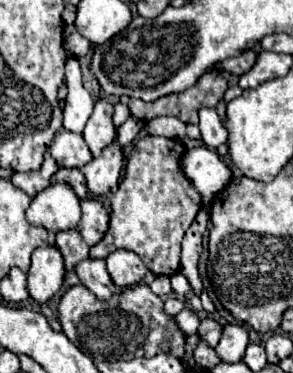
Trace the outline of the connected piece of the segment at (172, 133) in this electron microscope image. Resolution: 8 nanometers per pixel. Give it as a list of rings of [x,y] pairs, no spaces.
[[[158,116],[146,122],[146,130],[150,136],[164,136],[174,140],[180,140],[186,136],[186,124],[182,120],[176,120],[174,116]]]

